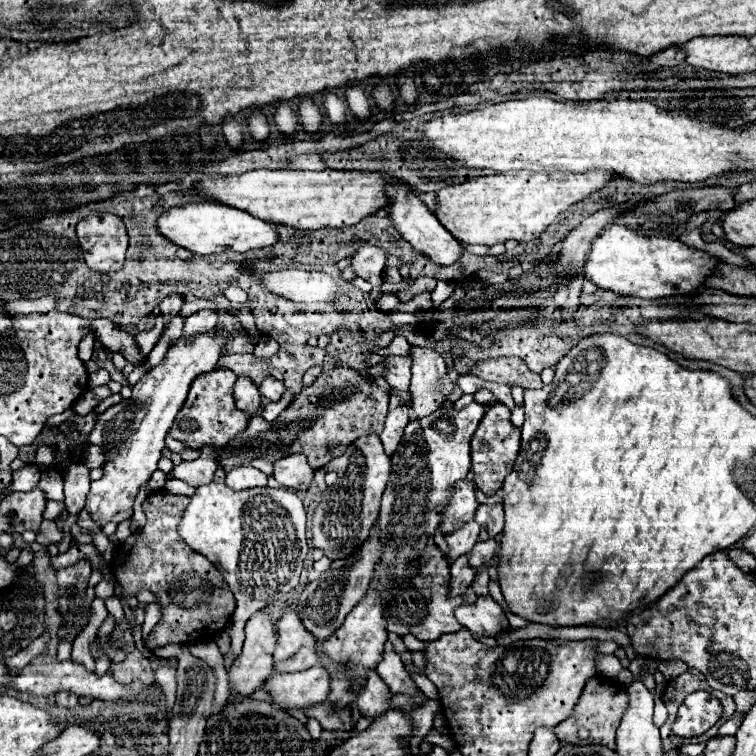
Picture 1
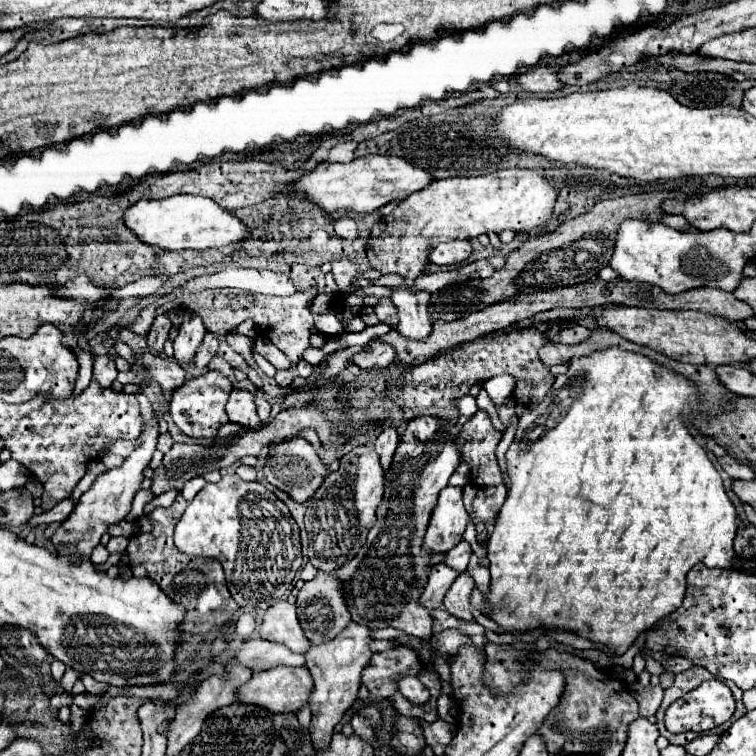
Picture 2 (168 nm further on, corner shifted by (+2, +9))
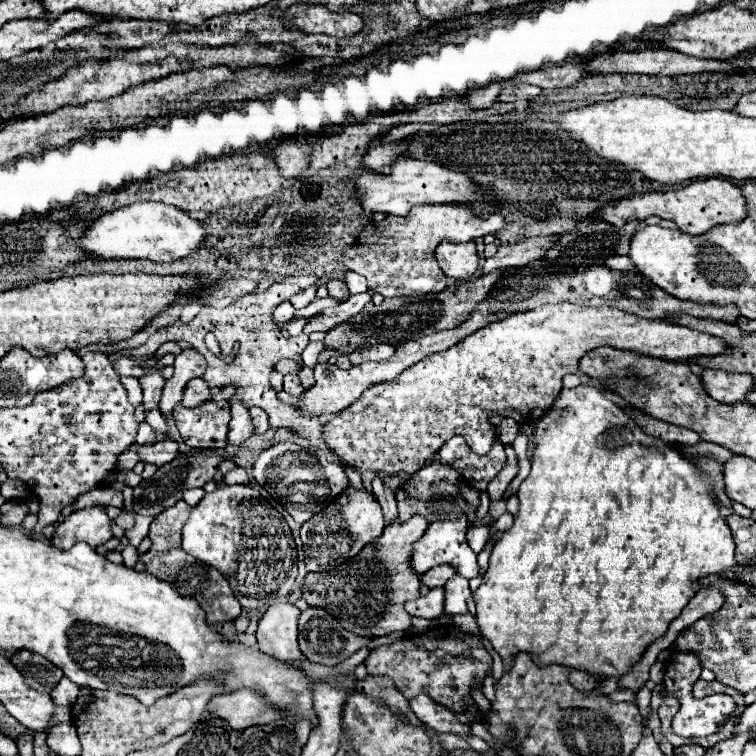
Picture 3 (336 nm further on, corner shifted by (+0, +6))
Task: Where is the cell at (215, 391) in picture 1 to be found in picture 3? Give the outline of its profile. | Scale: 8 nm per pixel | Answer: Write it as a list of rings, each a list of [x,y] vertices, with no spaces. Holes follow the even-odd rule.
[[[214,400],[198,408],[176,408],[172,412],[182,440],[190,448],[224,448],[228,444],[230,406],[218,406]]]

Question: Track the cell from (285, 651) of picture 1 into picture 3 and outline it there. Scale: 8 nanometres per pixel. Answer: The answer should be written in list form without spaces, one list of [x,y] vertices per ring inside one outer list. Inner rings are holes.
[[[280,602],[270,606],[258,622],[258,648],[282,662],[300,660],[302,654],[298,646],[298,616],[300,610],[294,604]]]

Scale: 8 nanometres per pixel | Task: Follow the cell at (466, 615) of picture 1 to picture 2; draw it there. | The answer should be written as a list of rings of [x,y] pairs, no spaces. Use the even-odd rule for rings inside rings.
[[[464,571],[458,575],[458,579],[452,583],[450,591],[444,597],[444,607],[450,611],[450,615],[458,617],[458,619],[466,619],[472,621],[472,613],[470,613],[470,593],[474,589],[474,581],[472,577]]]

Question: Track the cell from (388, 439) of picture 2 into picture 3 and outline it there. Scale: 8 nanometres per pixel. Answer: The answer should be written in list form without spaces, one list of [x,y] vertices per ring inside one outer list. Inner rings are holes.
[[[376,476],[372,480],[372,492],[376,496],[376,500],[380,502],[382,510],[384,510],[384,518],[386,518],[386,524],[392,522],[392,518],[398,516],[398,508],[396,508],[396,496],[394,496],[394,490],[388,488],[380,476]]]

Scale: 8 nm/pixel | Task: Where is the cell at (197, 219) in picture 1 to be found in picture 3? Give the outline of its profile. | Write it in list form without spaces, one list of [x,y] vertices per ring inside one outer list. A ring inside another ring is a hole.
[[[136,202],[124,208],[118,208],[114,212],[106,212],[100,216],[84,234],[82,238],[82,248],[90,250],[96,258],[104,260],[118,260],[118,258],[148,258],[154,262],[174,262],[180,258],[186,258],[188,254],[196,252],[200,244],[206,240],[208,226],[196,218],[190,218],[188,212],[164,204],[164,202]]]

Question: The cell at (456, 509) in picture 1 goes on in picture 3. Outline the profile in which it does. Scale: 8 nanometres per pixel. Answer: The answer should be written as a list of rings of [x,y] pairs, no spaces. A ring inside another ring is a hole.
[[[460,514],[460,518],[456,518],[456,520],[438,520],[438,522],[430,524],[428,532],[414,546],[412,568],[418,574],[424,574],[430,568],[448,562],[448,564],[452,564],[456,568],[456,572],[460,576],[464,576],[468,580],[478,578],[480,576],[480,568],[478,568],[478,562],[476,562],[476,554],[466,544],[466,530],[468,530],[468,518],[466,518],[466,514]]]

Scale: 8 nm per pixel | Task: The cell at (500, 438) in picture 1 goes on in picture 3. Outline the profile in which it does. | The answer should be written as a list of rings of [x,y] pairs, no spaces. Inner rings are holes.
[[[456,436],[456,438],[450,438],[442,446],[442,454],[438,452],[438,460],[456,468],[464,476],[468,486],[484,492],[488,482],[504,468],[506,454],[504,454],[504,446],[498,438],[492,444],[492,450],[488,454],[480,456],[480,454],[468,450],[464,438]]]

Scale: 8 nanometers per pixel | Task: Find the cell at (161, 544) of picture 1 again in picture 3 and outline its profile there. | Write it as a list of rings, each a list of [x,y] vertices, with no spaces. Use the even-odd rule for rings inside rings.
[[[180,500],[180,502],[176,502],[176,506],[164,510],[164,514],[158,514],[154,518],[154,522],[150,526],[150,534],[148,534],[152,540],[152,546],[148,552],[140,554],[138,558],[146,564],[146,572],[172,584],[180,596],[198,600],[198,604],[204,608],[204,612],[208,612],[208,620],[206,620],[208,626],[214,626],[214,624],[226,622],[226,620],[234,620],[240,614],[240,604],[234,598],[234,594],[228,586],[228,580],[216,568],[210,568],[210,566],[208,566],[208,576],[206,576],[206,564],[188,556],[182,550],[180,532],[182,532],[184,522],[188,520],[190,512],[192,512],[192,506],[188,506],[184,500]]]

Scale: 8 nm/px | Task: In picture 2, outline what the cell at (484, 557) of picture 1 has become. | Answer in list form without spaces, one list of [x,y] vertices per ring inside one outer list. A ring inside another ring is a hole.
[[[460,541],[456,547],[452,547],[446,557],[444,557],[444,563],[448,567],[452,567],[454,571],[458,573],[464,573],[466,567],[468,567],[468,559],[470,559],[470,553],[472,553],[472,547],[468,541]]]

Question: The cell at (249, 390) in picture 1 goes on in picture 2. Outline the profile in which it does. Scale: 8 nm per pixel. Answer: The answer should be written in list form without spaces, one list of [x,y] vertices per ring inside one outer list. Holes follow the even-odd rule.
[[[234,389],[230,393],[230,399],[226,403],[226,413],[228,419],[232,423],[238,423],[250,431],[262,429],[266,423],[260,421],[260,417],[256,415],[256,407],[254,407],[254,395],[248,391],[238,391]]]

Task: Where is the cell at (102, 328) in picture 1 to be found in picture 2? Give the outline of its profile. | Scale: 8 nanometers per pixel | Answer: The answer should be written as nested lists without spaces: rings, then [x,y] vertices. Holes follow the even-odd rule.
[[[144,353],[140,357],[146,373],[150,379],[160,383],[164,391],[176,391],[188,381],[188,373],[174,361],[174,359],[164,359],[154,353]]]

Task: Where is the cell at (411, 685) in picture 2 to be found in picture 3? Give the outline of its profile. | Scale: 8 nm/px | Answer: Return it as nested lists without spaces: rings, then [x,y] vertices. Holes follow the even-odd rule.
[[[418,694],[416,698],[412,698],[410,708],[426,726],[430,726],[436,732],[452,732],[460,736],[470,732],[468,724],[462,724],[460,720],[456,720],[456,716],[448,708],[432,702],[426,694]]]

